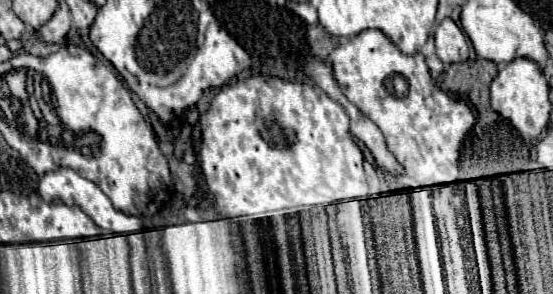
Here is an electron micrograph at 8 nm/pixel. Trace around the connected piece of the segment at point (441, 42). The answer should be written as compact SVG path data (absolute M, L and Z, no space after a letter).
M444 18L440 26L434 32L434 42L436 42L436 56L444 64L452 62L462 62L468 60L468 44L466 36L462 30L454 24L452 18Z

